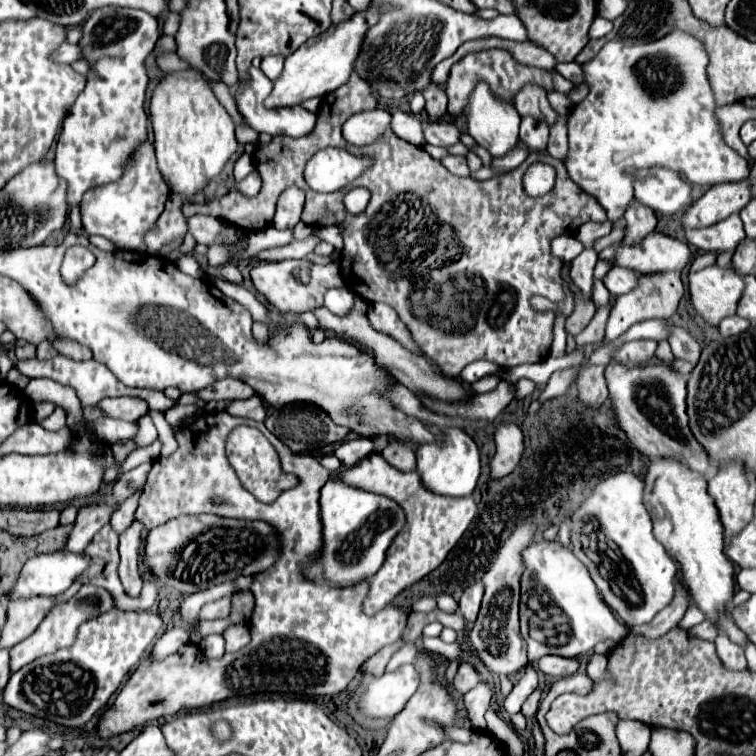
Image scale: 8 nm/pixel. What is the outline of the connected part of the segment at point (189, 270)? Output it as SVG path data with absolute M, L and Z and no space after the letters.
M189 254L179 256L175 264L179 266L179 270L181 270L181 272L185 272L185 274L189 274L189 276L193 276L193 278L201 278L201 276L203 276L203 272L199 270L197 260L195 260L193 256L189 256Z

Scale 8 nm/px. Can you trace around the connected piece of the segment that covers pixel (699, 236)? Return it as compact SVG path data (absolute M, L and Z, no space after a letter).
M731 214L727 220L721 220L715 226L685 230L685 238L689 244L705 252L723 252L723 250L733 252L737 244L745 238L745 232L741 230L739 214Z

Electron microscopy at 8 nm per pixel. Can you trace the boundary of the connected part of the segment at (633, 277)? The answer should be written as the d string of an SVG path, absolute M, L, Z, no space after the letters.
M613 266L603 278L603 284L611 294L617 294L617 296L625 294L637 286L637 272L623 266Z

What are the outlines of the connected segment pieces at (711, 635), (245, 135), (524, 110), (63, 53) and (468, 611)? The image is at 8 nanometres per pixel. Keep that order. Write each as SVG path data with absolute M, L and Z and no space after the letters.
M703 620L699 626L691 628L689 632L693 632L695 636L699 636L699 638L703 638L703 640L715 640L717 634L719 634L719 626L713 626L713 622Z
M241 124L235 128L235 136L237 141L242 145L249 142L257 142L258 133L246 124Z
M527 84L515 96L515 108L521 116L533 116L537 120L547 122L549 128L553 126L553 122L557 122L557 112L549 106L545 90L535 86L535 84Z
M61 42L61 46L57 46L57 50L53 52L53 60L61 62L61 64L71 64L71 62L79 60L79 48L75 44Z
M475 582L473 586L465 588L459 600L459 614L465 618L465 622L475 622L481 606L481 598L483 598L483 582Z

